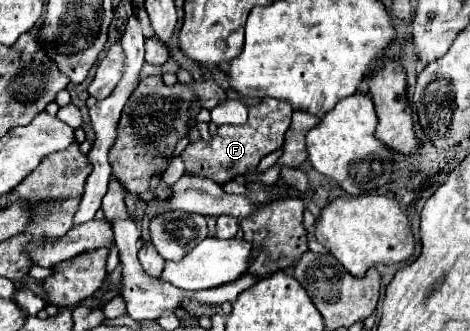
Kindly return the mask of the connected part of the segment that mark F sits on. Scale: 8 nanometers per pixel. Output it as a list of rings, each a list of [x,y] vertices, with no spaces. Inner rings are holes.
[[[264,98],[258,104],[250,106],[246,124],[220,126],[218,138],[212,138],[210,142],[200,140],[200,142],[188,146],[182,152],[184,166],[188,172],[204,174],[204,176],[212,178],[214,182],[224,184],[224,182],[232,180],[234,176],[238,176],[250,168],[256,168],[256,164],[260,162],[262,156],[266,156],[282,146],[284,132],[288,130],[288,124],[290,124],[290,116],[292,116],[292,106],[288,102]]]

